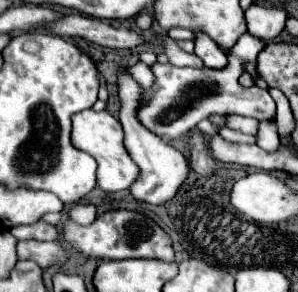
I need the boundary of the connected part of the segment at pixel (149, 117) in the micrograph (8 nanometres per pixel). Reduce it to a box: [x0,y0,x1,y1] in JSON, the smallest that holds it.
[138,35,276,141]

